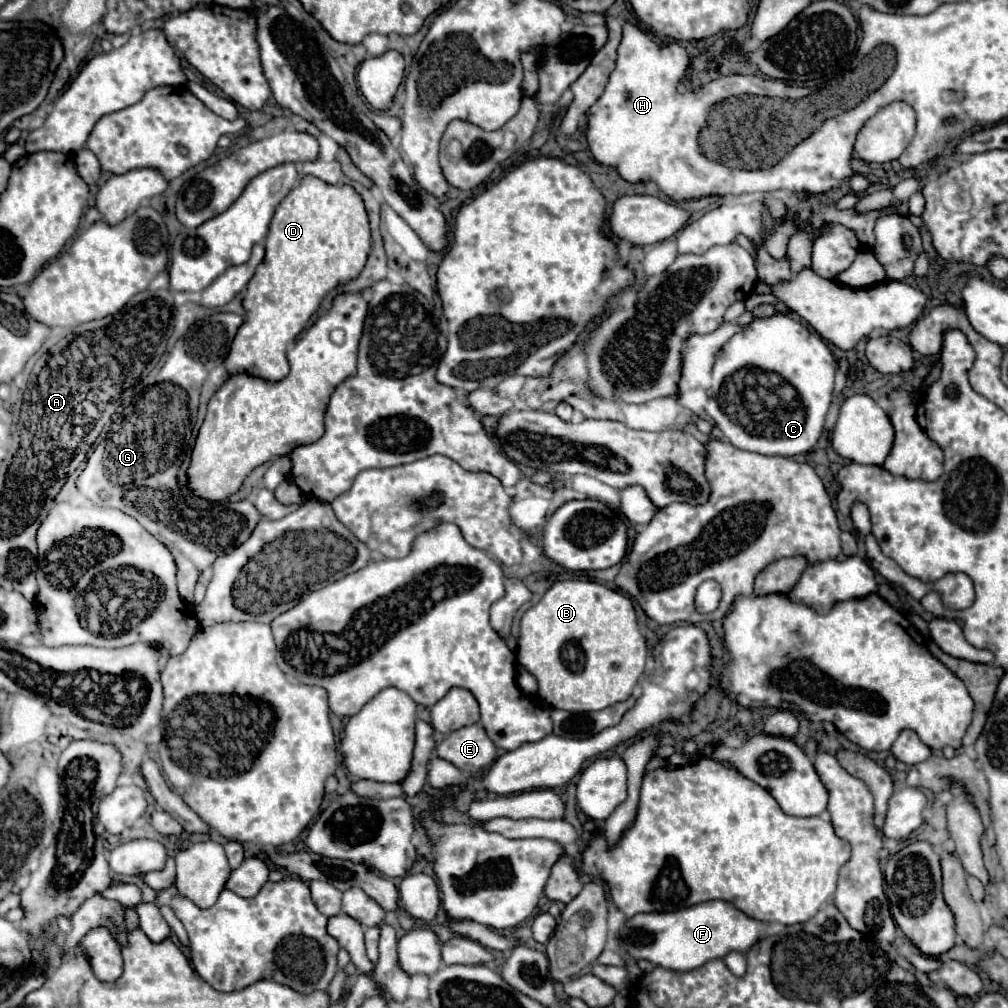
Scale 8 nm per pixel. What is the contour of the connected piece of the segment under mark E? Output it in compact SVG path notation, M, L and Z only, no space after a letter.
M470 724L454 730L436 746L434 752L438 758L452 762L458 770L468 774L484 770L496 758L496 746L482 724Z

